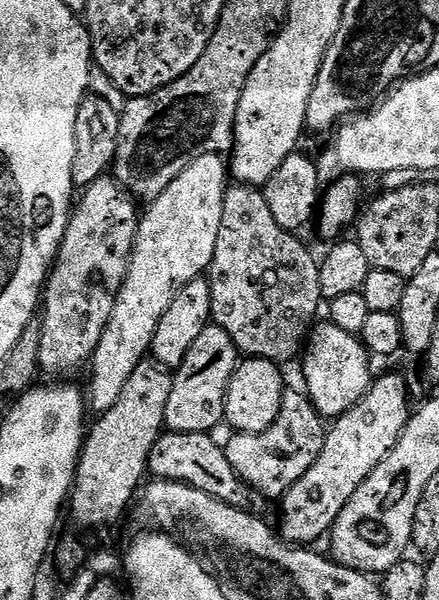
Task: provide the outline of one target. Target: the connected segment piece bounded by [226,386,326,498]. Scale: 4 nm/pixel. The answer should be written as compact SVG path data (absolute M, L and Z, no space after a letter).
M285 387L282 398L282 410L270 426L262 434L246 434L245 432L233 435L232 441L226 444L226 451L230 458L230 466L240 476L240 479L252 489L253 493L264 496L283 497L284 493L314 466L318 454L324 445L326 424L322 419L311 398L303 387Z

